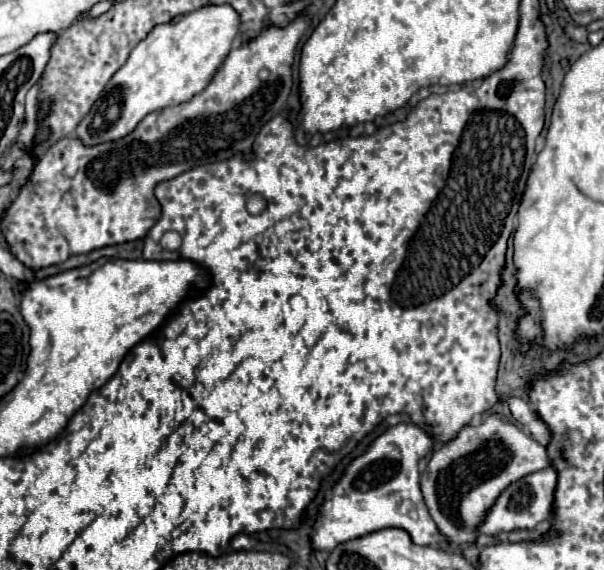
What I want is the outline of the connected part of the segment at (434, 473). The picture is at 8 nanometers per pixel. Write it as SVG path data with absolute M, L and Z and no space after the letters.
M490 414L480 426L464 426L454 440L436 450L422 472L420 486L426 506L438 524L438 530L460 550L474 544L476 526L500 492L518 478L550 466L546 448L524 430L504 420L502 414Z

